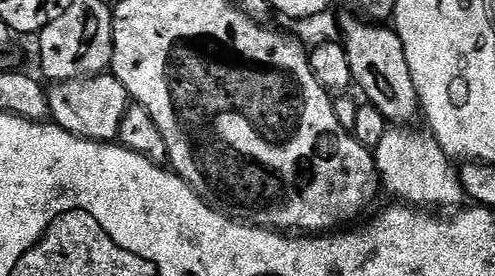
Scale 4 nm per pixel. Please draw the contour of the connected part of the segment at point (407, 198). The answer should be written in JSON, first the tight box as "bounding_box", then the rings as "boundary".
{"bounding_box":[375,128,466,208],"boundary":[[[389,128],[376,146],[375,157],[380,185],[384,189],[386,186],[397,197],[394,199],[414,208],[460,207],[466,197],[458,167],[449,155],[443,152],[432,133],[416,134],[415,131],[407,129],[411,128]]]}

